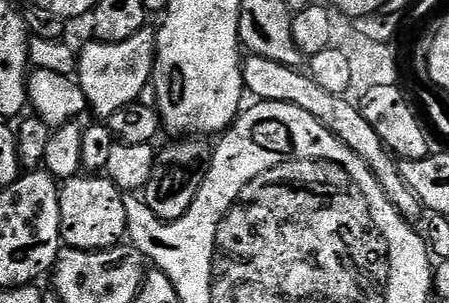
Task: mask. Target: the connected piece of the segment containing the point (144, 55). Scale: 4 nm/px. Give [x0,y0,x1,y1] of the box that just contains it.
[77,28,155,119]

